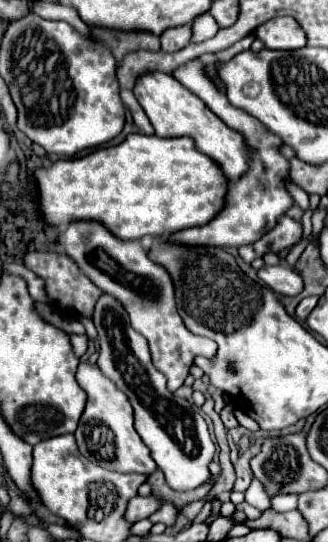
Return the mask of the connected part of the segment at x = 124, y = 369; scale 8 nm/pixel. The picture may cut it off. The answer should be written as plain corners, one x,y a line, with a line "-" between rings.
103,293
93,309
93,323
99,333
99,369
129,397
135,411
135,429
143,443
151,449
151,457
165,473
165,479
175,491
189,491
203,485
211,473
209,463
215,453
205,419
199,411
167,389
167,379
151,361
147,339
137,333
127,317
127,311
115,297

